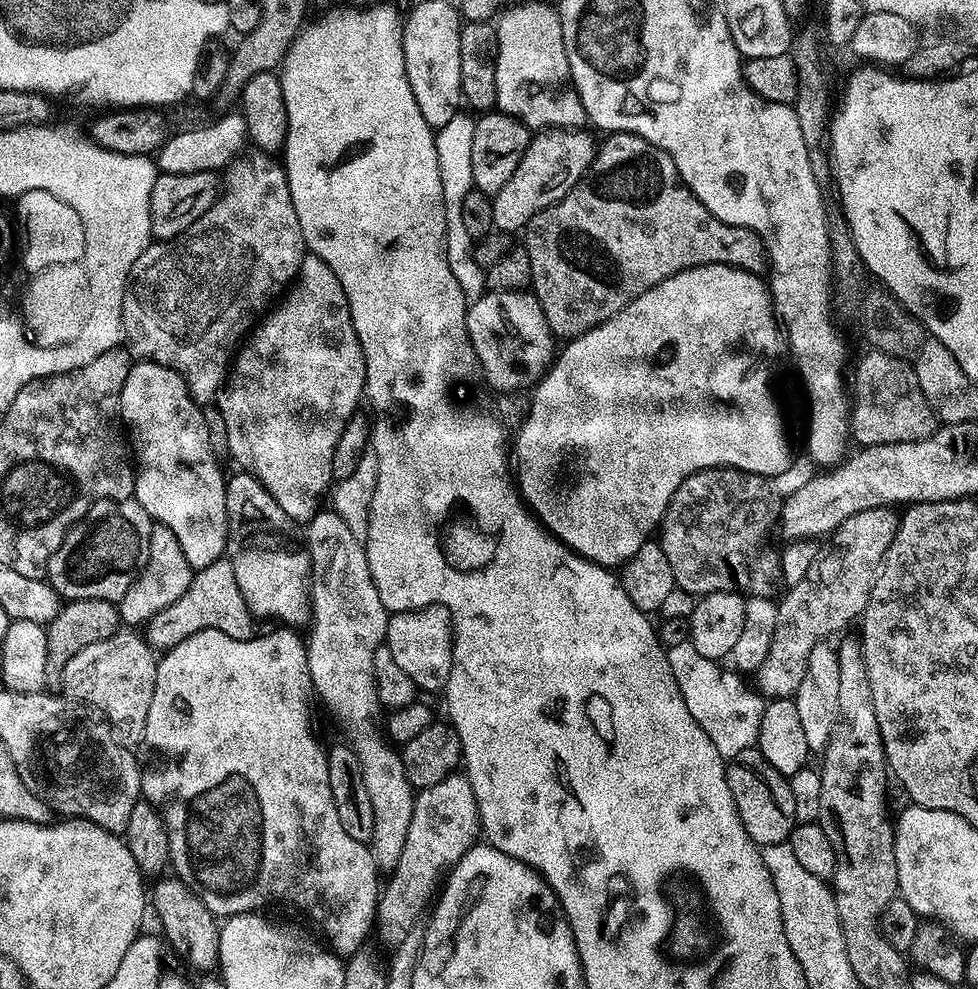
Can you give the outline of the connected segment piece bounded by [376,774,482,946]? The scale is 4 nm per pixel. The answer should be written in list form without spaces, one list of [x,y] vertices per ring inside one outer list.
[[[467,775],[447,776],[442,778],[442,782],[434,782],[434,786],[419,789],[415,793],[414,810],[410,818],[410,830],[406,830],[406,846],[402,846],[402,858],[398,858],[391,869],[392,878],[385,892],[383,889],[377,905],[378,932],[380,928],[381,936],[390,946],[400,944],[410,929],[425,919],[430,901],[445,883],[446,873],[477,844],[481,836],[478,802]]]

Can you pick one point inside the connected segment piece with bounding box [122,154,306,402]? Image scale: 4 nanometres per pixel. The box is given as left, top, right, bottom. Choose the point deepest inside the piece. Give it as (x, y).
(189, 300)

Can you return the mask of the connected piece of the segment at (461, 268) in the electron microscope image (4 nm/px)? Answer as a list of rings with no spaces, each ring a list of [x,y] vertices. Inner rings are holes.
[[[461,110],[454,114],[454,118],[450,118],[450,122],[446,122],[446,126],[435,129],[438,170],[444,191],[444,225],[448,231],[444,235],[444,252],[448,256],[450,270],[454,270],[454,278],[458,286],[462,286],[462,294],[468,302],[476,300],[486,291],[485,269],[480,268],[478,262],[474,262],[472,257],[474,238],[466,234],[466,226],[462,222],[462,198],[466,198],[466,194],[474,186],[474,174],[470,162],[472,161],[476,121],[475,115]]]

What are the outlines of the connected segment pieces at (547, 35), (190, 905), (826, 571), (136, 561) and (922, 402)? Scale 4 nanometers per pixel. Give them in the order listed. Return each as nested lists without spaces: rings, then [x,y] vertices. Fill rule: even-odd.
[[[518,4],[510,12],[499,13],[495,21],[498,38],[496,59],[496,108],[503,115],[515,116],[530,130],[566,128],[576,130],[585,123],[582,98],[569,79],[570,62],[566,58],[566,42],[562,38],[562,22],[559,11],[546,4]]]
[[[179,878],[160,880],[150,888],[150,906],[160,919],[163,939],[176,952],[188,952],[192,964],[215,965],[220,959],[220,924],[217,917]]]
[[[891,507],[871,508],[862,510],[842,526],[838,526],[831,533],[832,545],[819,557],[815,564],[814,575],[811,577],[809,592],[800,593],[800,590],[785,591],[784,597],[779,597],[776,605],[776,641],[772,644],[770,654],[766,662],[760,667],[758,679],[759,691],[768,698],[792,698],[795,697],[798,686],[802,686],[802,678],[806,674],[806,666],[810,662],[810,654],[819,644],[825,643],[835,632],[840,632],[851,620],[859,621],[866,610],[866,602],[870,598],[870,590],[876,581],[876,574],[880,570],[880,563],[884,561],[886,550],[896,533],[898,516]]]
[[[134,498],[94,502],[87,514],[65,534],[62,546],[50,558],[47,583],[65,601],[120,601],[146,566],[146,558],[150,558],[153,523],[152,516]]]
[[[868,350],[868,353],[860,360],[860,365],[856,368],[856,392],[854,388],[854,399],[850,404],[850,436],[853,441],[857,440],[857,445],[870,448],[878,446],[879,444],[902,444],[904,442],[918,442],[922,438],[930,438],[935,434],[938,427],[936,419],[936,411],[930,406],[930,402],[926,402],[926,394],[922,394],[922,386],[918,386],[918,374],[915,367],[909,361],[891,356],[885,352],[877,352],[875,350]]]

